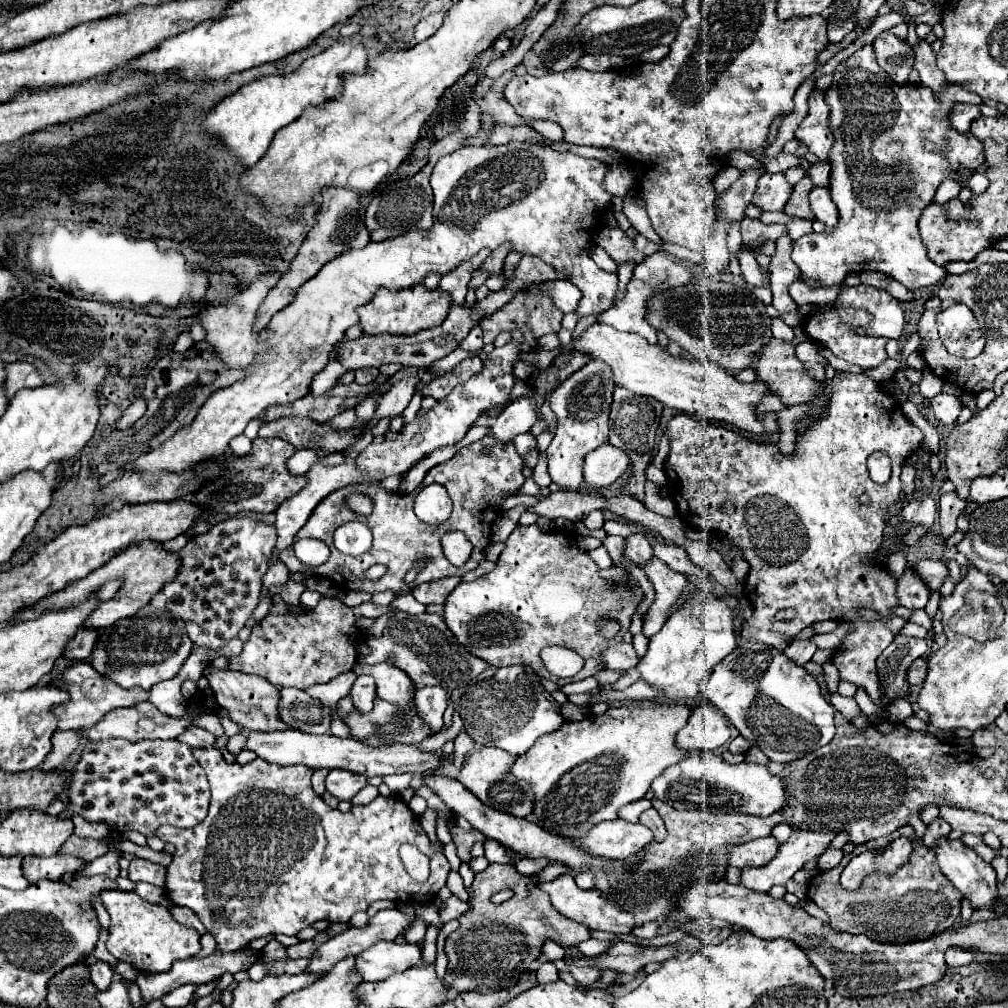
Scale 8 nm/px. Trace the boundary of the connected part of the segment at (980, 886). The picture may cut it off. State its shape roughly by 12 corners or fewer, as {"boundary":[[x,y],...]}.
{"boundary":[[960,839],[934,851],[974,911],[994,911],[994,867]]}

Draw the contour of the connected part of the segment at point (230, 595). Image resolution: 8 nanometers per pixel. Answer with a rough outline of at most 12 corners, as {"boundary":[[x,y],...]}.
{"boundary":[[216,523],[162,591],[194,645],[222,649],[260,601],[274,525]]}

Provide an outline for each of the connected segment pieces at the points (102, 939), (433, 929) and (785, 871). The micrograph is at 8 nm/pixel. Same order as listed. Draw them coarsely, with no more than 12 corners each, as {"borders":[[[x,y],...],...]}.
{"borders":[[[101,928],[93,951],[96,959],[112,966],[117,959],[106,949],[109,932]],[[430,925],[422,941],[422,965],[436,963],[438,927]],[[794,831],[772,861],[742,869],[742,885],[768,893],[806,861],[822,855],[834,833]]]}

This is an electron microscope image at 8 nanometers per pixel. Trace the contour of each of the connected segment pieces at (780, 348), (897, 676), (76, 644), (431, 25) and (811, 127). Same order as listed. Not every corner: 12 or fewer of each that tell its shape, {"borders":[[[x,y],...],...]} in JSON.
{"borders":[[[770,339],[754,363],[756,377],[784,403],[822,393],[802,371],[792,341]],[[898,635],[878,659],[882,689],[908,695],[908,665],[930,653],[928,639]],[[78,629],[66,643],[62,657],[88,659],[98,633]],[[446,11],[424,17],[414,29],[416,41],[432,37],[442,25]],[[810,93],[810,111],[796,129],[820,161],[828,161],[832,133],[824,97]]]}

